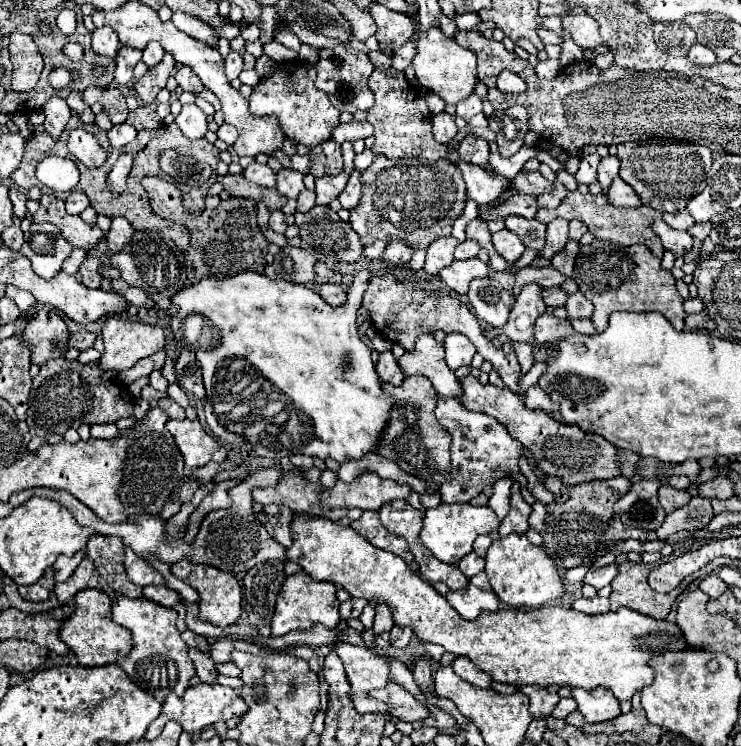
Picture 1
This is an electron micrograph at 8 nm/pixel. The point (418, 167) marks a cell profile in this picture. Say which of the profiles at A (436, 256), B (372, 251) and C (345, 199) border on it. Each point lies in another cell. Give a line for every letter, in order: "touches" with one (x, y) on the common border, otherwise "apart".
A: touches (436, 239)
B: touches (376, 240)
C: touches (360, 190)

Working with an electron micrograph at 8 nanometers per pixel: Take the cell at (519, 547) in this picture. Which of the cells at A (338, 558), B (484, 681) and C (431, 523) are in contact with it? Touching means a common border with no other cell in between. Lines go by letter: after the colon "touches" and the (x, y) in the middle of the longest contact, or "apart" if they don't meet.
A: touches (533, 607)
B: apart
C: touches (476, 539)

